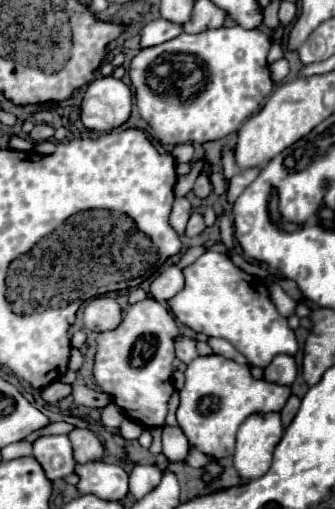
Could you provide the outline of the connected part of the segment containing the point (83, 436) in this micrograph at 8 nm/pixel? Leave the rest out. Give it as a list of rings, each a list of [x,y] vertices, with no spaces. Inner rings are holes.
[[[75,427],[69,433],[69,441],[73,445],[73,455],[77,463],[87,463],[103,457],[103,445],[91,429]]]

